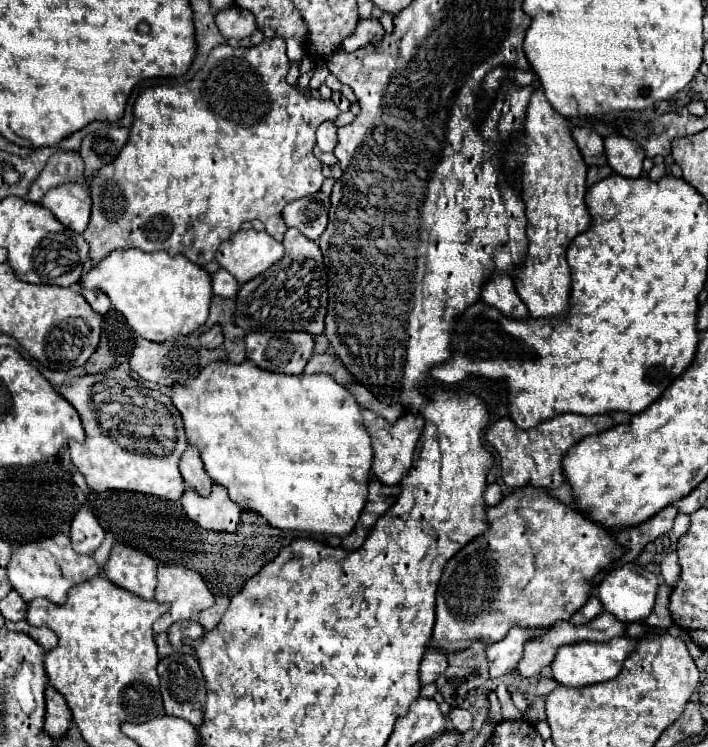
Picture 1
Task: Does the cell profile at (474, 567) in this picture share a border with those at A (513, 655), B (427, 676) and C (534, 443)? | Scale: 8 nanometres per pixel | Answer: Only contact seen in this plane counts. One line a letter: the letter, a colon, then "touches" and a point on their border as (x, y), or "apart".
A: touches (508, 632)
B: touches (437, 648)
C: touches (533, 485)

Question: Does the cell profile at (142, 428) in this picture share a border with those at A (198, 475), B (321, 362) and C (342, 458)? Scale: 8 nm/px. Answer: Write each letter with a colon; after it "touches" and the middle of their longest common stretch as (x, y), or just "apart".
A: touches (179, 469)
B: apart
C: touches (181, 417)

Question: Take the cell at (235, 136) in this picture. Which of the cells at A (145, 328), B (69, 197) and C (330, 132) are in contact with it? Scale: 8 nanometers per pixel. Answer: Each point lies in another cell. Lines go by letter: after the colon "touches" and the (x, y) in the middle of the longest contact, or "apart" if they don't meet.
A: touches (149, 251)
B: touches (90, 206)
C: touches (317, 128)

